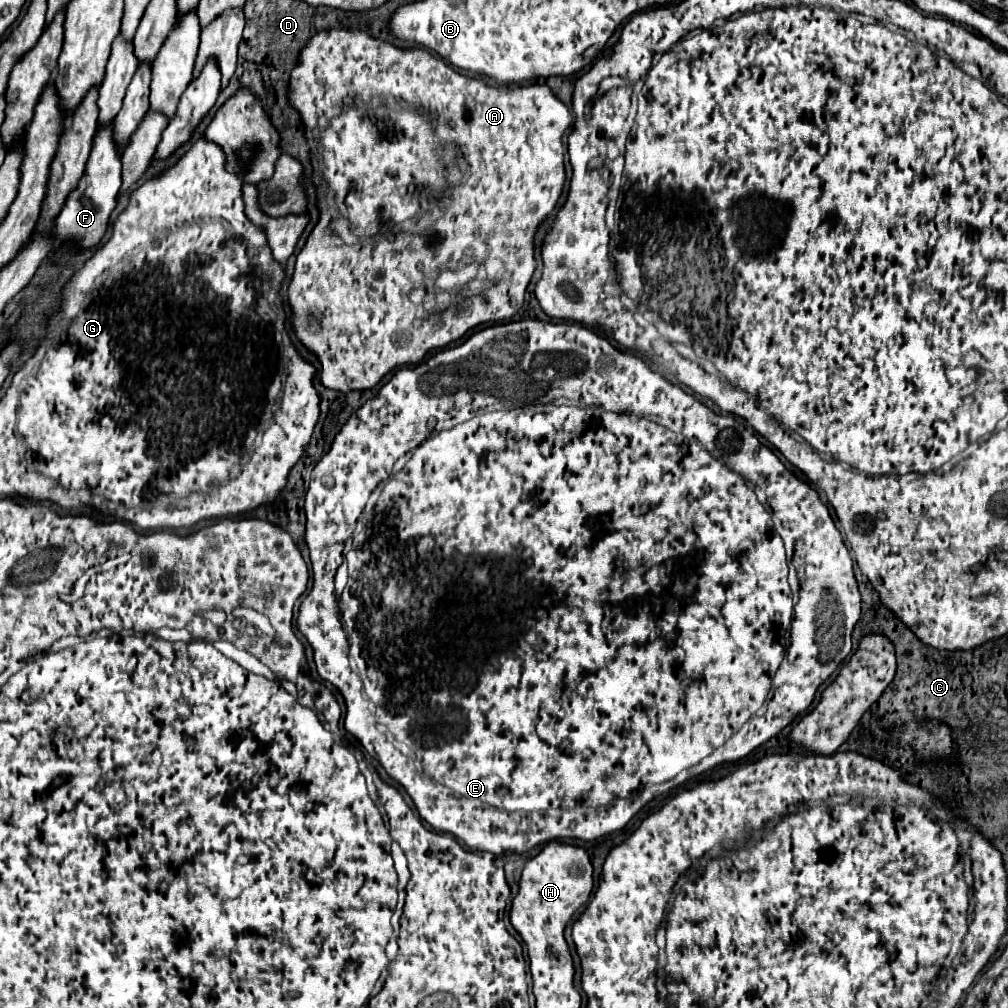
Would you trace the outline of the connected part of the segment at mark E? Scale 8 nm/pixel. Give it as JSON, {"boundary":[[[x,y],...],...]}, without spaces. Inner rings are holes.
{"boundary":[[[522,320],[522,322],[504,322],[504,324],[494,324],[494,326],[486,326],[486,328],[482,328],[482,330],[478,330],[478,332],[474,332],[474,334],[470,334],[470,336],[468,336],[468,338],[466,338],[466,340],[464,340],[464,342],[462,342],[462,344],[460,344],[460,346],[452,346],[452,348],[444,348],[444,350],[438,350],[438,352],[436,352],[436,354],[432,354],[432,356],[430,356],[430,358],[428,358],[428,360],[426,360],[426,362],[422,362],[422,364],[416,364],[416,366],[412,366],[412,368],[402,368],[402,370],[398,370],[398,372],[396,372],[396,374],[394,374],[394,376],[392,376],[392,380],[390,380],[390,382],[388,382],[388,384],[386,384],[386,386],[382,386],[382,390],[380,390],[380,392],[378,392],[378,394],[376,394],[376,396],[374,396],[374,398],[372,398],[372,400],[368,400],[368,402],[366,402],[366,404],[364,404],[364,406],[362,406],[362,408],[358,408],[358,410],[356,410],[356,412],[354,412],[354,414],[352,414],[352,416],[350,416],[350,418],[348,418],[348,422],[346,422],[346,424],[344,424],[344,426],[342,426],[342,430],[340,430],[340,432],[338,432],[338,434],[336,434],[336,438],[334,438],[334,442],[332,442],[332,448],[330,448],[330,452],[328,452],[328,454],[326,454],[326,456],[324,456],[324,458],[322,458],[322,460],[320,460],[320,462],[318,462],[318,464],[316,464],[316,468],[314,468],[314,472],[312,472],[312,480],[310,480],[310,488],[308,488],[308,492],[306,492],[306,504],[304,504],[304,512],[306,512],[306,518],[308,518],[308,522],[306,522],[306,544],[308,544],[308,550],[310,550],[310,562],[312,562],[312,572],[314,572],[314,582],[312,582],[312,590],[310,590],[310,592],[308,592],[308,596],[306,596],[306,598],[304,598],[304,602],[302,602],[302,606],[300,606],[300,612],[298,612],[298,620],[296,620],[296,622],[298,622],[298,630],[300,630],[300,632],[302,632],[302,634],[304,634],[304,638],[306,638],[306,640],[308,640],[308,642],[310,642],[310,646],[312,646],[312,650],[314,650],[314,662],[316,662],[316,670],[318,670],[318,674],[320,674],[320,678],[324,678],[324,680],[326,680],[326,682],[330,682],[330,684],[332,684],[332,686],[336,686],[336,688],[338,688],[338,690],[340,690],[340,694],[342,694],[342,696],[344,696],[344,700],[346,700],[346,718],[344,718],[344,728],[346,728],[346,730],[348,730],[348,732],[350,732],[350,734],[354,734],[354,736],[356,736],[356,738],[358,738],[358,740],[360,740],[360,744],[362,744],[362,746],[364,746],[364,748],[366,748],[366,752],[368,752],[368,754],[370,754],[370,756],[372,756],[372,758],[376,758],[376,760],[378,760],[378,762],[380,762],[380,764],[382,764],[382,766],[384,766],[384,770],[386,770],[386,772],[388,772],[388,776],[390,776],[390,778],[394,778],[394,780],[396,780],[396,782],[398,782],[398,784],[402,784],[402,786],[404,786],[404,788],[406,788],[406,792],[408,792],[408,796],[410,796],[410,798],[412,798],[412,802],[414,802],[414,806],[416,806],[416,810],[418,810],[418,812],[420,812],[420,816],[422,816],[422,818],[424,818],[424,820],[426,820],[426,822],[428,822],[428,824],[430,824],[430,826],[432,826],[432,828],[434,828],[434,830],[442,830],[442,832],[452,832],[452,834],[454,834],[454,836],[456,836],[456,838],[460,838],[460,840],[464,840],[464,844],[466,844],[466,846],[468,846],[468,848],[476,848],[476,850],[482,850],[482,852],[492,852],[492,854],[504,854],[504,852],[526,852],[526,850],[530,850],[530,848],[534,848],[534,846],[536,846],[536,844],[546,844],[546,842],[552,842],[552,840],[560,840],[560,838],[580,838],[580,840],[594,840],[594,838],[598,838],[598,836],[604,836],[604,834],[610,834],[610,832],[614,832],[614,830],[620,830],[620,828],[624,828],[624,826],[626,826],[626,824],[628,824],[628,822],[630,822],[630,820],[631,820],[631,818],[632,818],[632,816],[634,816],[634,814],[636,814],[636,812],[638,812],[638,810],[640,810],[640,808],[644,808],[644,806],[646,806],[646,804],[648,804],[648,803],[649,803],[649,802],[650,802],[650,801],[651,801],[651,800],[652,800],[652,799],[654,799],[654,798],[655,798],[655,797],[656,797],[656,796],[658,796],[658,795],[660,795],[660,794],[661,794],[661,793],[663,793],[663,792],[668,792],[668,789],[670,789],[670,790],[671,790],[671,789],[672,789],[672,788],[674,788],[674,787],[675,787],[675,786],[680,786],[680,785],[681,785],[681,784],[683,784],[683,783],[685,783],[685,782],[686,782],[686,781],[687,781],[687,780],[689,780],[689,779],[690,779],[690,777],[691,777],[691,778],[693,778],[693,777],[695,777],[695,776],[697,776],[697,775],[699,775],[699,774],[701,774],[701,773],[703,773],[703,772],[705,772],[705,771],[707,771],[707,770],[709,770],[709,769],[713,769],[713,768],[714,768],[714,767],[716,767],[716,766],[717,766],[717,765],[719,765],[719,764],[722,764],[722,763],[724,763],[724,762],[734,762],[734,761],[738,761],[738,760],[740,760],[740,758],[744,758],[744,757],[745,757],[745,756],[747,756],[747,755],[748,755],[748,754],[749,754],[749,753],[750,753],[750,752],[751,752],[751,751],[753,751],[753,750],[754,750],[754,749],[756,749],[756,748],[757,748],[757,747],[759,747],[759,746],[760,746],[760,745],[761,745],[761,744],[763,744],[763,743],[765,743],[765,742],[767,742],[767,741],[768,741],[768,740],[769,740],[769,739],[771,739],[771,738],[772,738],[772,736],[776,736],[776,734],[778,734],[778,732],[780,732],[780,730],[782,730],[782,728],[786,728],[786,726],[788,726],[788,724],[790,724],[790,722],[792,722],[792,720],[794,720],[794,718],[796,718],[796,716],[798,716],[798,714],[802,714],[802,712],[804,712],[804,710],[806,710],[806,708],[808,708],[808,706],[810,706],[810,704],[812,704],[812,700],[814,700],[814,694],[816,694],[816,690],[818,690],[818,688],[820,688],[820,684],[824,684],[824,682],[826,682],[826,680],[828,680],[828,676],[830,676],[830,674],[832,674],[832,672],[834,672],[834,670],[836,670],[836,668],[838,668],[838,664],[840,664],[840,662],[842,662],[842,660],[844,660],[844,658],[846,658],[846,656],[848,656],[848,654],[850,654],[850,652],[852,652],[852,630],[854,630],[854,626],[856,626],[856,622],[858,622],[858,618],[860,618],[860,615],[861,615],[861,594],[860,594],[860,592],[858,592],[858,584],[856,584],[856,578],[854,578],[854,572],[852,572],[852,558],[850,558],[850,554],[848,554],[848,550],[846,550],[846,546],[844,546],[844,540],[842,540],[842,534],[840,534],[840,532],[838,532],[838,528],[836,528],[836,526],[834,526],[834,520],[832,520],[832,516],[830,516],[830,512],[828,512],[828,508],[826,508],[826,506],[824,506],[824,504],[822,504],[822,502],[820,502],[820,498],[818,498],[818,494],[816,494],[816,490],[814,490],[814,488],[810,488],[810,486],[808,486],[808,484],[806,484],[806,482],[802,482],[802,480],[800,480],[800,478],[796,478],[796,476],[794,476],[794,472],[790,472],[790,470],[788,470],[788,468],[786,468],[786,466],[784,466],[784,464],[782,464],[782,462],[780,462],[780,460],[778,460],[778,456],[774,456],[774,454],[772,454],[772,450],[770,450],[770,448],[766,448],[766,446],[764,446],[764,444],[760,444],[760,440],[758,440],[758,438],[756,438],[756,434],[754,434],[754,432],[752,432],[752,430],[748,430],[748,428],[746,428],[746,424],[744,424],[744,422],[742,422],[742,420],[740,420],[740,418],[734,418],[734,416],[720,416],[720,414],[714,414],[714,412],[712,412],[712,410],[710,410],[710,408],[706,408],[706,406],[704,406],[704,404],[700,404],[700,402],[698,402],[698,400],[696,400],[696,398],[694,398],[694,396],[690,396],[690,394],[686,394],[686,392],[684,392],[684,390],[682,390],[682,388],[680,388],[680,386],[674,386],[674,384],[670,384],[670,382],[668,382],[668,380],[666,380],[666,378],[662,378],[662,376],[660,376],[660,374],[656,374],[656,372],[652,372],[652,370],[650,370],[650,368],[648,368],[648,366],[646,366],[646,364],[644,364],[644,362],[642,362],[642,360],[640,360],[640,358],[636,358],[636,356],[630,356],[630,354],[626,354],[626,352],[620,352],[620,350],[618,350],[618,348],[615,348],[615,347],[614,347],[614,346],[612,346],[612,345],[611,345],[611,344],[610,344],[610,342],[608,342],[608,340],[606,340],[606,338],[600,338],[600,336],[598,336],[598,334],[594,334],[594,332],[590,332],[590,330],[588,330],[588,328],[584,328],[584,326],[578,326],[578,324],[552,324],[552,322],[540,322],[540,320]],[[376,489],[379,489],[379,490],[381,490],[381,492],[380,492],[380,494],[378,494],[378,500],[376,500],[376,504],[374,504],[374,508],[370,508],[370,510],[368,510],[368,508],[366,508],[366,510],[364,510],[364,506],[366,506],[366,502],[368,502],[368,496],[370,496],[370,494],[372,494],[372,492],[374,492],[374,490],[376,490]],[[754,492],[755,492],[755,493],[756,493],[756,494],[763,494],[763,498],[762,498],[762,499],[764,499],[764,500],[766,500],[766,504],[767,504],[767,507],[768,507],[768,508],[769,508],[769,510],[770,510],[770,511],[771,511],[771,516],[772,516],[772,518],[770,518],[770,514],[769,514],[769,512],[768,512],[768,511],[767,511],[767,510],[766,510],[766,508],[765,508],[765,507],[764,507],[764,506],[762,506],[762,504],[760,504],[760,502],[758,502],[758,498],[756,498],[756,494],[755,494],[755,493],[754,493]],[[360,510],[364,510],[364,512],[362,512],[362,514],[364,514],[364,520],[362,520],[362,522],[364,522],[364,526],[362,526],[362,532],[360,532],[360,534],[358,534],[358,536],[354,536],[354,540],[352,540],[352,548],[350,548],[350,550],[348,550],[348,552],[346,552],[346,562],[348,562],[348,566],[350,566],[350,578],[348,578],[348,584],[346,584],[346,588],[344,588],[344,594],[342,594],[342,598],[339,598],[339,597],[337,597],[337,595],[336,595],[336,592],[334,592],[334,576],[336,576],[336,570],[338,570],[338,566],[340,566],[340,564],[342,564],[342,562],[340,562],[340,554],[342,554],[342,550],[344,550],[344,542],[346,542],[346,538],[348,538],[348,536],[352,536],[352,526],[354,526],[354,522],[356,522],[356,520],[358,520],[358,516],[360,516]],[[486,604],[492,604],[492,606],[494,606],[494,612],[492,612],[492,614],[488,614],[488,612],[484,612],[484,610],[482,610],[482,608],[484,608],[484,606],[486,606]],[[768,690],[770,690],[770,692],[769,692],[769,693],[772,693],[772,695],[771,695],[771,696],[772,696],[772,698],[771,698],[771,699],[772,699],[772,700],[771,700],[771,699],[770,699],[770,700],[769,700],[769,701],[770,701],[770,702],[769,702],[769,701],[768,701],[768,706],[766,706],[766,712],[764,712],[764,714],[762,714],[762,716],[756,716],[756,718],[750,718],[750,716],[752,716],[752,714],[754,714],[754,712],[756,712],[756,710],[758,710],[758,708],[760,708],[760,706],[762,706],[762,702],[764,702],[764,700],[766,700],[766,696],[768,696]]]}

